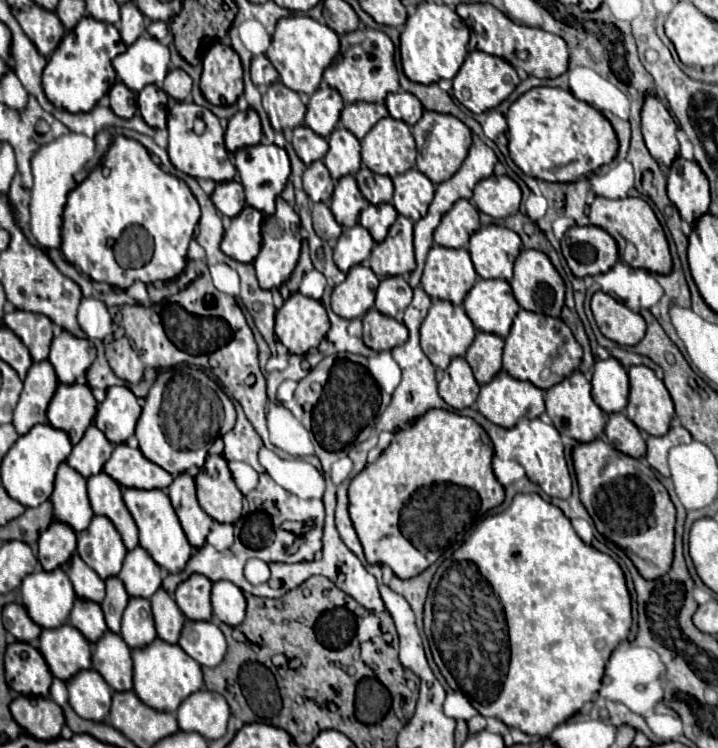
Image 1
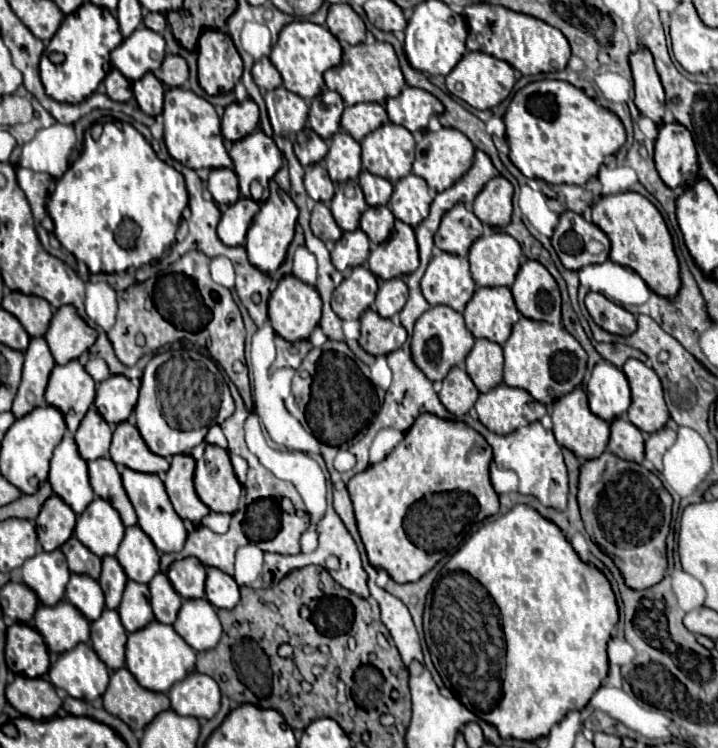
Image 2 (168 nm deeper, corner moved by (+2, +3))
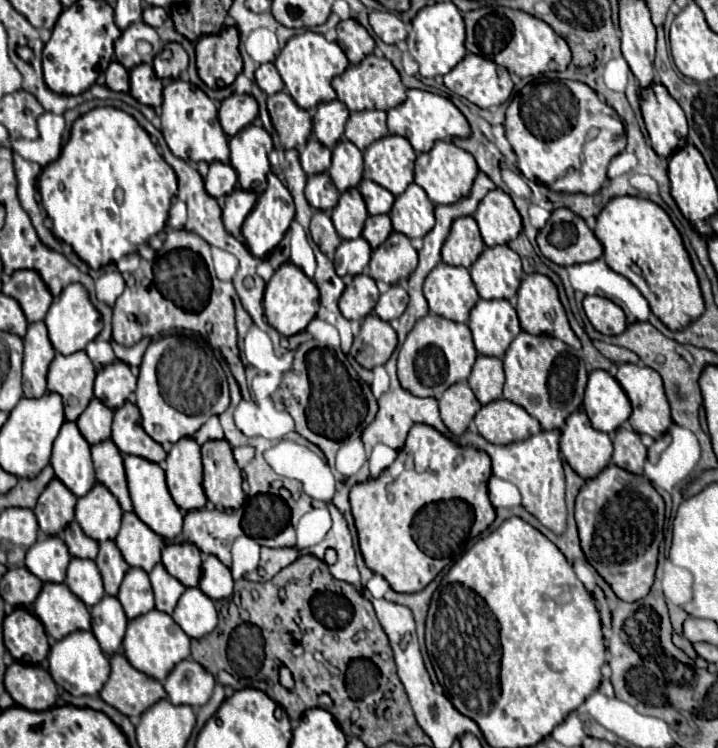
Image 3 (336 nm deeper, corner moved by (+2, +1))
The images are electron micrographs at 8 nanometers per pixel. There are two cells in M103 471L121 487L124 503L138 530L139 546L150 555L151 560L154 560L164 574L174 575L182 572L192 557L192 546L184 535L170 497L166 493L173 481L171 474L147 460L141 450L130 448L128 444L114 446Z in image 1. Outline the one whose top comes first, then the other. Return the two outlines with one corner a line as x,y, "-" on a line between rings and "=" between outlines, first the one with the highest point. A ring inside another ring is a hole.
128,444
114,446
103,471
111,480
119,484
119,487
143,491
166,491
173,481
171,474
147,460
141,450
130,448
=
121,487
122,496
139,535
139,546
150,555
151,560
162,569
164,574
174,575
186,568
186,563
192,557
192,546
182,530
178,516
171,504
166,491
143,491
136,488

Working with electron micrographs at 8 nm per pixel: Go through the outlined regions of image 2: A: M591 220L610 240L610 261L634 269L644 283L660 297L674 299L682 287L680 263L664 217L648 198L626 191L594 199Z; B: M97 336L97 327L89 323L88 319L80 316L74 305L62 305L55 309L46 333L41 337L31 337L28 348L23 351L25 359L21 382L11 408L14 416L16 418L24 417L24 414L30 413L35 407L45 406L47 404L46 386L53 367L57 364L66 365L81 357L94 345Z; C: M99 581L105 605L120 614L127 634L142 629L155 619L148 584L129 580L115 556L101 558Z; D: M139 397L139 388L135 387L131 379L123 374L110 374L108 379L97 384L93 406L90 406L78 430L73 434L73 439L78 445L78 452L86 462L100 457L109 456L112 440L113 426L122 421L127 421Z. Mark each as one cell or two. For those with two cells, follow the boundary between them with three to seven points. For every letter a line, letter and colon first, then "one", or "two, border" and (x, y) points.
A: one
B: two, border (43, 336), (49, 350), (56, 364)
C: two, border (128, 579), (121, 595), (117, 610)
D: two, border (93, 406), (101, 416), (112, 426)

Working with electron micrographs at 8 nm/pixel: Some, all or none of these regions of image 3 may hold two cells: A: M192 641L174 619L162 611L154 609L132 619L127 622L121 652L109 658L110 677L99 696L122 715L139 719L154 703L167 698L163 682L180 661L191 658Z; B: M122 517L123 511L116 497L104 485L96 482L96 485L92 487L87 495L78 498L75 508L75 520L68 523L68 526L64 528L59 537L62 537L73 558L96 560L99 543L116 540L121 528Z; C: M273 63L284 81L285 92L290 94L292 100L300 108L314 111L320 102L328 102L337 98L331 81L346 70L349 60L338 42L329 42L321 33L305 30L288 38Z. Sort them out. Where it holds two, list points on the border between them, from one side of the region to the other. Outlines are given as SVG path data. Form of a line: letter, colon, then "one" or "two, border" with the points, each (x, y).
A: two, border (121, 651), (135, 668), (147, 676), (162, 682)
B: two, border (76, 520), (81, 530), (98, 543)
C: one

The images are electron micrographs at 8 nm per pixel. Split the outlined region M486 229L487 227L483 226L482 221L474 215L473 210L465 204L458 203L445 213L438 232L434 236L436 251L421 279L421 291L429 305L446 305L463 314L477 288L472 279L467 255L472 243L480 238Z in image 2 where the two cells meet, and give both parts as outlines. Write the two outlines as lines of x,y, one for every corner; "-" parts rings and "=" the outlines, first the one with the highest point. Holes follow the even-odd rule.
458,203
442,217
438,232
434,236
435,248
451,255
467,257
472,243
486,229
470,207
=
434,251
421,279
421,291
429,305
446,305
463,314
476,288
467,257

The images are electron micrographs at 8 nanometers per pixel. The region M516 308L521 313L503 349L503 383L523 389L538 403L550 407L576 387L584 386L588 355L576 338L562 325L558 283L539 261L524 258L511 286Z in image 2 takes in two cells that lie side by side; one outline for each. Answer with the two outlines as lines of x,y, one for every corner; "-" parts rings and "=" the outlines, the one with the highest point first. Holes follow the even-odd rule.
524,258
511,293
521,316
553,325
562,324
558,283
539,261
=
521,316
513,325
509,339
501,347
504,358
503,383
508,387
523,389
544,406
550,407
576,387
584,386
588,377
586,350
562,324
553,325

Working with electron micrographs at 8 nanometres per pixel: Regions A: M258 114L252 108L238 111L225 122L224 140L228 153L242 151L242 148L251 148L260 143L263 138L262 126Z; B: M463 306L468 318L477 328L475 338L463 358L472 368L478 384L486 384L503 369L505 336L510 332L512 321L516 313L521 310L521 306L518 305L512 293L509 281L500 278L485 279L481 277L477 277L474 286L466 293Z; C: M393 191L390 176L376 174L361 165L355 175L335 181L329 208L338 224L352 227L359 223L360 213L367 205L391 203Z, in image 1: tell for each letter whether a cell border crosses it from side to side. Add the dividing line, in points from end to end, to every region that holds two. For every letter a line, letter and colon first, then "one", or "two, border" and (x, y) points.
A: one
B: two, border (477, 330), (490, 331), (504, 338)
C: two, border (355, 175), (357, 188), (369, 203)

